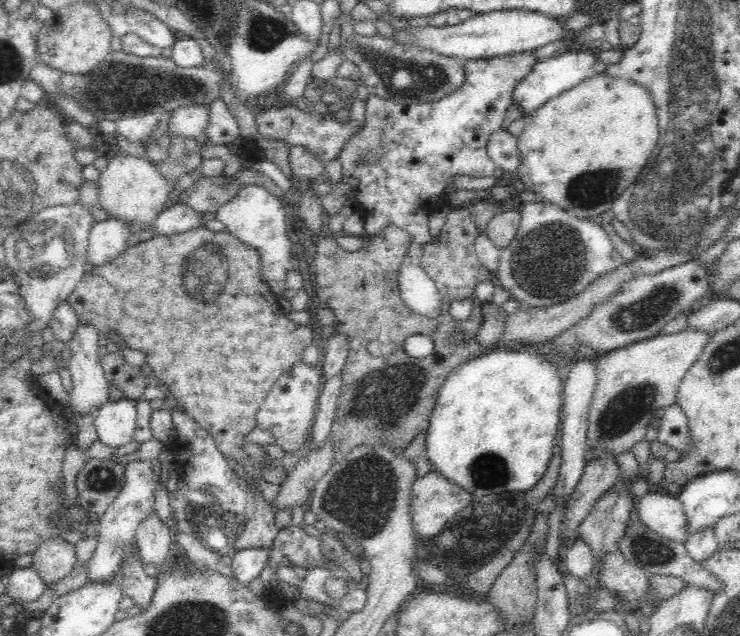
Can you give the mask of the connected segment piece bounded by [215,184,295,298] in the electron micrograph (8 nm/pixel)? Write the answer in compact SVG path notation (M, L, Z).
M248 184L240 186L238 194L215 212L216 220L224 224L230 234L259 253L264 283L277 298L287 290L285 283L290 270L292 245L295 243L287 219L288 210L283 206L284 201L273 196L265 187Z

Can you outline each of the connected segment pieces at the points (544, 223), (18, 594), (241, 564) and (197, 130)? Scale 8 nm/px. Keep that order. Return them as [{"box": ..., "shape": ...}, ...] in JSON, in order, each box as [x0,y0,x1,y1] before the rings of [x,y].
[{"box":[495,201,625,307],"shape":[[[548,201],[524,202],[518,209],[521,212],[521,222],[514,240],[506,248],[500,249],[500,264],[495,283],[508,291],[511,299],[521,305],[551,307],[554,304],[562,304],[572,296],[584,292],[596,278],[604,276],[605,272],[616,270],[625,263],[614,249],[610,236],[600,225],[578,218]]]},{"box":[5,566,47,604],"shape":[[[31,566],[15,567],[5,579],[5,592],[8,597],[23,604],[39,598],[47,586],[36,569]]]},{"box":[231,548,271,584],"shape":[[[271,548],[237,549],[231,558],[233,578],[243,584],[248,584],[259,576],[264,566],[268,565]]]},{"box":[165,104,210,138],"shape":[[[194,104],[194,106],[182,106],[171,112],[165,134],[174,136],[187,136],[198,138],[205,132],[210,114],[210,104]]]}]

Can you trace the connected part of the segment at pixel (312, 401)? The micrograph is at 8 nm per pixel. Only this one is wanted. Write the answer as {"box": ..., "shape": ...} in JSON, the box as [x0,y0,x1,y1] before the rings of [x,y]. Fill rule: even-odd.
{"box":[256,362,323,450],"shape":[[[304,362],[296,364],[272,385],[270,392],[266,395],[264,402],[256,412],[256,428],[272,432],[275,445],[288,450],[304,448],[308,446],[308,436],[314,420],[316,402],[323,386],[323,379],[319,365],[308,366]]]}

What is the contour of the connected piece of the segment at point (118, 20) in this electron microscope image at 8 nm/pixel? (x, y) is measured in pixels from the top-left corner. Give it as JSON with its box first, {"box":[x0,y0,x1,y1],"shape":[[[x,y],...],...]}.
{"box":[94,1,179,48],"shape":[[[105,1],[94,2],[104,21],[110,25],[112,33],[119,38],[128,34],[136,34],[146,42],[152,43],[158,48],[172,48],[179,35],[159,22],[150,12],[136,9],[133,13],[124,11],[116,14],[112,7]]]}

